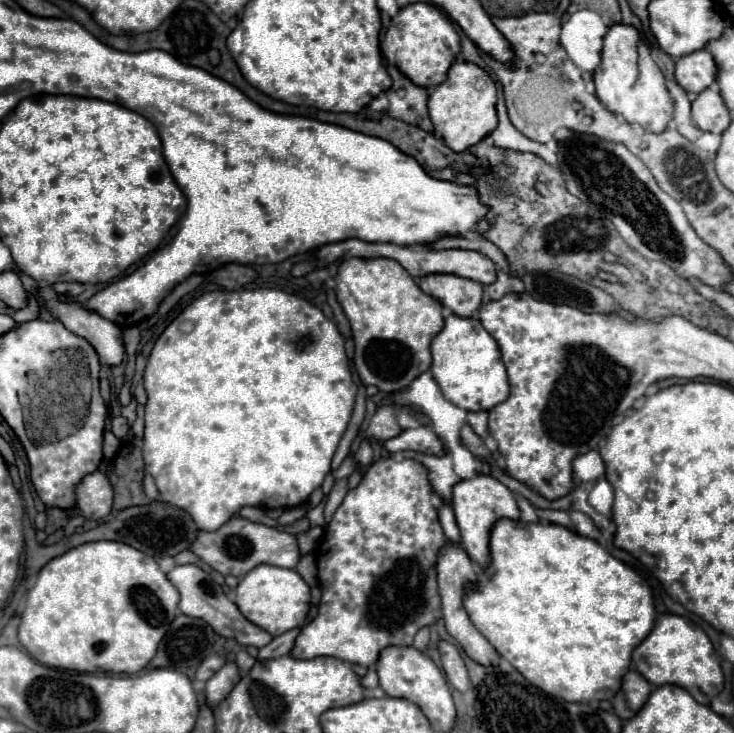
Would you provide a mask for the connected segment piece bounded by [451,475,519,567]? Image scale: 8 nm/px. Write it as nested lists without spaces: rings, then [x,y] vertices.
[[[477,475],[473,479],[463,479],[453,487],[451,507],[457,517],[457,525],[461,531],[461,547],[465,547],[467,555],[477,561],[479,567],[489,563],[489,531],[497,519],[519,519],[519,507],[511,495],[511,491],[491,475]]]

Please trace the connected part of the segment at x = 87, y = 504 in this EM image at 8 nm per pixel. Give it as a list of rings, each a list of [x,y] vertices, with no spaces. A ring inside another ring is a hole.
[[[103,473],[87,475],[77,487],[77,509],[85,519],[103,519],[113,509],[115,491]]]

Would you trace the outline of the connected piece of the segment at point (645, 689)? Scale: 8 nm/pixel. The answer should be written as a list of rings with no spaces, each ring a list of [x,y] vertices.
[[[633,669],[627,671],[627,675],[623,677],[623,683],[621,683],[621,691],[623,691],[625,701],[627,701],[631,711],[639,711],[643,707],[643,703],[649,697],[651,689],[653,687],[649,685],[649,681],[641,673],[637,673]]]

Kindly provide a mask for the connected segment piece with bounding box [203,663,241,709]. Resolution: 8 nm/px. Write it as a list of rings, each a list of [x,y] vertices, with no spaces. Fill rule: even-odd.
[[[225,663],[221,671],[217,671],[207,683],[205,683],[205,705],[215,709],[221,699],[225,699],[225,695],[229,695],[229,691],[237,685],[237,681],[241,679],[237,665],[235,663]]]

